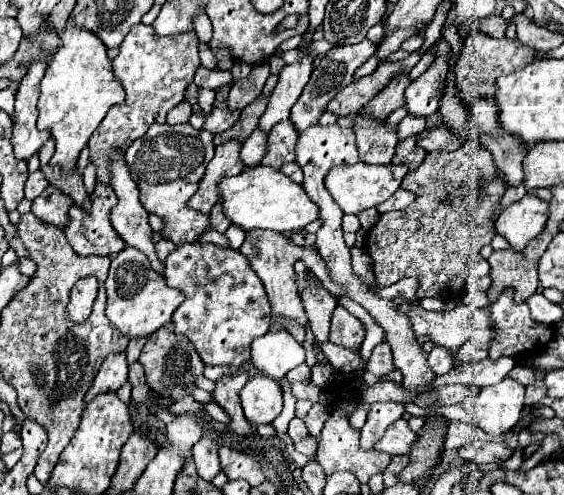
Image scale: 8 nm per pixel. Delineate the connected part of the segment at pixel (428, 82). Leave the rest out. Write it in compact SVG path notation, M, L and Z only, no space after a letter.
M438 56L432 66L406 88L406 110L414 116L430 116L440 108L440 96L448 74L448 58Z

